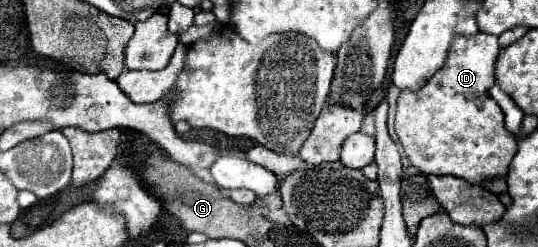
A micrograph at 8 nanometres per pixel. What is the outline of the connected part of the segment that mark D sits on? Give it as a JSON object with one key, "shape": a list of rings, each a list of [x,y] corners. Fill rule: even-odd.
{"shape":[[[482,32],[471,37],[456,35],[444,67],[422,89],[400,93],[396,135],[410,163],[424,175],[456,175],[472,185],[506,177],[518,141],[506,131],[502,109],[490,97],[499,51],[497,36]]]}

